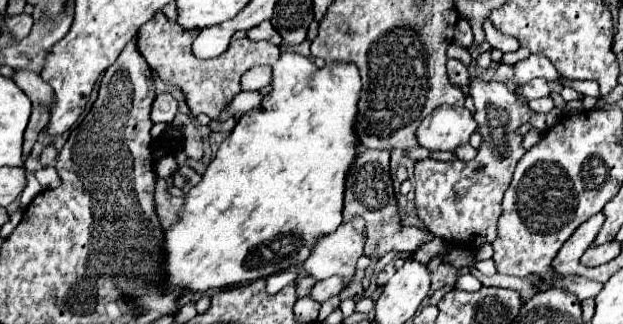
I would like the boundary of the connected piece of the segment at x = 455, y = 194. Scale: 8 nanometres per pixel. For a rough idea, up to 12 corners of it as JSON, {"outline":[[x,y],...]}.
{"outline":[[469,80],[483,146],[471,162],[415,164],[427,230],[479,248],[525,154],[529,108]]}

